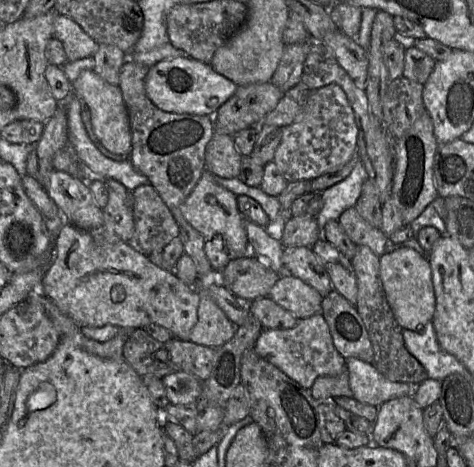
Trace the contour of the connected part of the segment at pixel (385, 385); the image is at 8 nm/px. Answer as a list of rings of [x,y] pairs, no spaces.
[[[358,358],[345,359],[352,397],[360,402],[379,407],[390,399],[412,396],[418,385],[390,381],[372,363]]]

